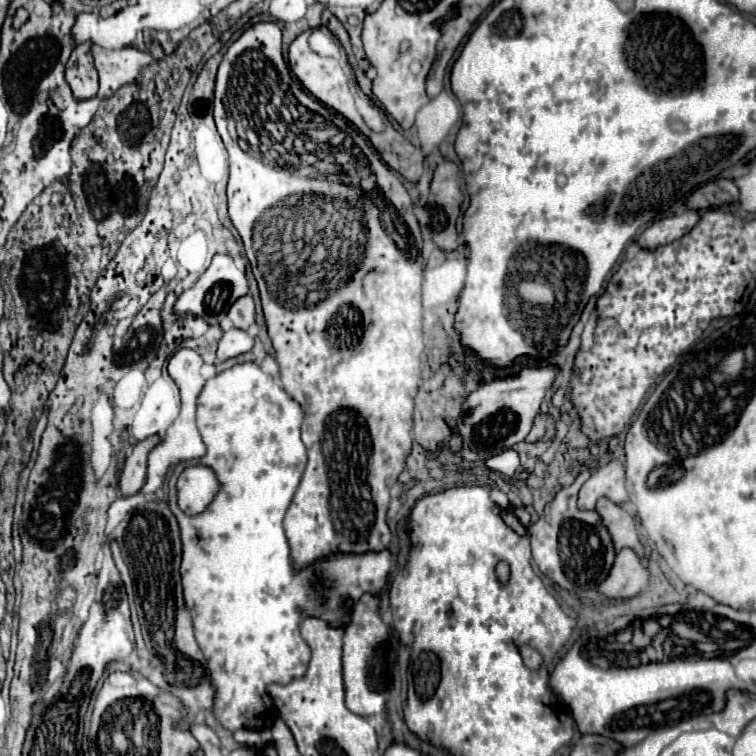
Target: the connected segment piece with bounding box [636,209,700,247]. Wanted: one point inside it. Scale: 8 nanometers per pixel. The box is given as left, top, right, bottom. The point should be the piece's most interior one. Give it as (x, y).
(663, 231)

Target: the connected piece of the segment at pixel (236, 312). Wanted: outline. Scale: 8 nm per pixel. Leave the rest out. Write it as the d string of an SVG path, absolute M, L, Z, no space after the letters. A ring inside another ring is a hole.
M250 295L240 297L228 311L228 317L234 327L248 329L254 323L254 301Z

